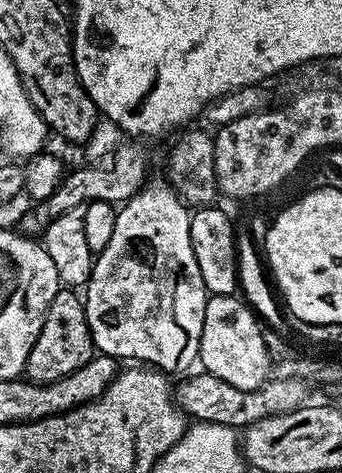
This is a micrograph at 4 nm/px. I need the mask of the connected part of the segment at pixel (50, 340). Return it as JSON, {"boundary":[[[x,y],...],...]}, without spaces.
{"boundary":[[[62,288],[54,296],[54,300],[50,300],[42,332],[38,332],[34,348],[30,348],[23,377],[29,382],[50,384],[54,380],[62,380],[62,376],[70,376],[70,372],[78,372],[78,368],[82,368],[82,364],[86,364],[92,357],[94,347],[84,311],[84,299],[75,289]]]}

